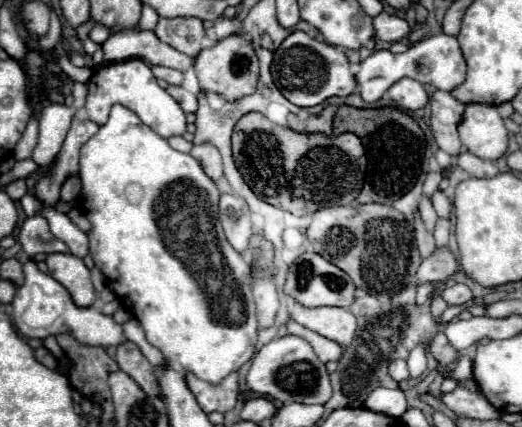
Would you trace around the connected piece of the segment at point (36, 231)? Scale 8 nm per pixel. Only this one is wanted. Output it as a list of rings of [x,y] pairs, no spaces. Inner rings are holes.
[[[39,215],[25,219],[25,223],[21,225],[21,231],[19,231],[19,237],[21,237],[19,241],[23,243],[23,249],[31,255],[31,259],[33,259],[33,255],[39,253],[39,245],[41,245],[41,251],[51,251],[51,253],[61,251],[61,247],[59,247],[61,243],[49,231],[47,221]],[[27,245],[33,245],[33,247],[27,247]]]

